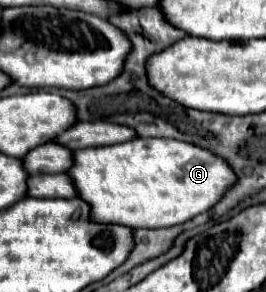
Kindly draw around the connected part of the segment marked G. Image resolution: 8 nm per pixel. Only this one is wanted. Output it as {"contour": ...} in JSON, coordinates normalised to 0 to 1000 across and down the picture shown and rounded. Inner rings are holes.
{"contour":[[[504,473],[429,500],[316,507],[278,521],[286,548],[256,589],[286,630],[293,671],[346,705],[346,753],[474,767],[489,781],[624,781],[722,753],[729,740],[805,712],[872,630],[887,630],[887,596],[850,548],[827,534],[737,507],[737,493],[677,486],[647,473]]]}

